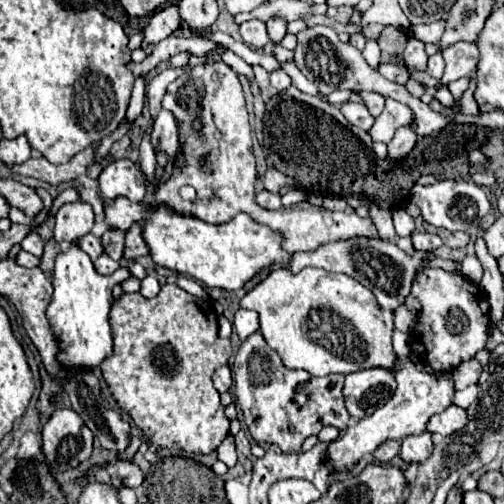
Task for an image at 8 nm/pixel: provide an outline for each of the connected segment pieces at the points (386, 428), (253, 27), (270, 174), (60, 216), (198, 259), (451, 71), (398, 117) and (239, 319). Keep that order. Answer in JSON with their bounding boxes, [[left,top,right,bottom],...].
[[328,329,454,471],[240,21,270,49],[262,167,282,193],[54,201,94,241],[104,197,292,291],[440,41,478,86],[370,99,412,143],[234,309,260,341]]

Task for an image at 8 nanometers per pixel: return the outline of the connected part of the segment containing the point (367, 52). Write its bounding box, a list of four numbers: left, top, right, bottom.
[362,37,380,69]

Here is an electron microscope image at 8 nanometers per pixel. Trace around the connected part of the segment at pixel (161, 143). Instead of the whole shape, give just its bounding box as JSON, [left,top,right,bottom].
[152,109,180,157]

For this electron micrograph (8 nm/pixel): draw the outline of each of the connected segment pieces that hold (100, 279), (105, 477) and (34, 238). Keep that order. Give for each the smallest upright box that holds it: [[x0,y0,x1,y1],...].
[[46,243,128,373],[92,461,144,487],[20,233,44,257]]

